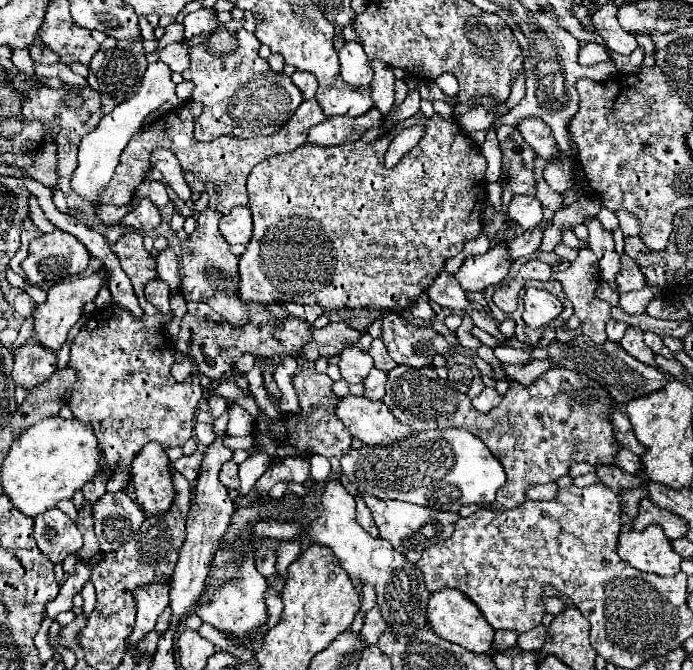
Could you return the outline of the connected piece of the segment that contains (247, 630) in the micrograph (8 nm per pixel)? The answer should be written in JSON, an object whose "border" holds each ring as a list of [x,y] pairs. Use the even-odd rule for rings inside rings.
{"border":[[[244,544],[244,558],[242,558],[242,566],[240,566],[236,578],[232,582],[228,582],[226,586],[222,586],[220,590],[216,590],[216,594],[212,596],[212,600],[208,604],[198,606],[196,614],[202,618],[202,622],[214,626],[216,630],[220,630],[228,636],[234,636],[238,640],[244,640],[246,636],[250,638],[260,628],[266,626],[266,602],[264,602],[266,588],[268,588],[268,582],[254,568],[252,550],[248,544]]]}

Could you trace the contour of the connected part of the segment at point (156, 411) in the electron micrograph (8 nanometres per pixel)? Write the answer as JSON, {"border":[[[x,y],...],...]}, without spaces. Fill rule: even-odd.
{"border":[[[136,230],[126,232],[114,246],[122,270],[130,278],[144,318],[134,318],[120,306],[108,306],[90,316],[80,330],[76,342],[72,342],[70,366],[78,370],[78,382],[74,384],[68,406],[76,420],[94,424],[98,444],[102,446],[102,468],[130,466],[140,448],[152,440],[168,446],[184,446],[192,438],[196,408],[202,398],[202,386],[198,376],[190,376],[184,382],[176,382],[170,376],[174,344],[164,336],[164,324],[172,314],[158,312],[146,298],[144,286],[156,278],[156,262],[142,246],[142,234]]]}

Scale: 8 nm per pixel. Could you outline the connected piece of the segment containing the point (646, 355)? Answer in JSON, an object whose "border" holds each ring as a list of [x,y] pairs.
{"border":[[[628,326],[628,330],[626,330],[626,334],[624,334],[624,338],[622,338],[620,344],[622,344],[622,348],[624,348],[630,356],[634,356],[636,360],[640,360],[640,362],[644,362],[644,364],[648,364],[648,366],[658,368],[658,364],[656,364],[656,354],[644,344],[644,340],[642,340],[642,330],[640,330],[640,328]]]}

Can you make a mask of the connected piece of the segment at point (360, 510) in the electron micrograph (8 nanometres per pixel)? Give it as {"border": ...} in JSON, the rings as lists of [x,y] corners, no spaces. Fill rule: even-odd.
{"border":[[[356,496],[356,520],[370,536],[374,536],[374,538],[378,536],[378,528],[376,528],[374,520],[372,520],[372,512],[370,512],[370,508],[366,506],[366,502],[360,496]]]}

